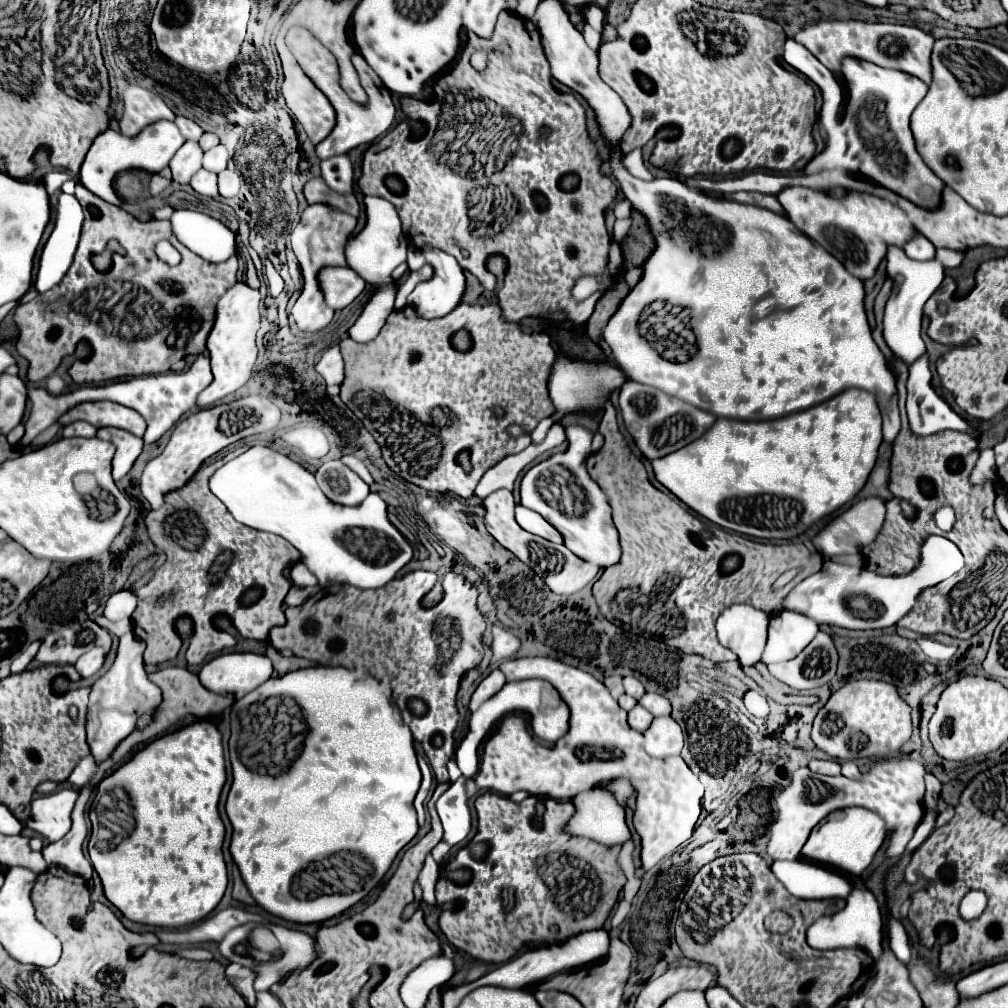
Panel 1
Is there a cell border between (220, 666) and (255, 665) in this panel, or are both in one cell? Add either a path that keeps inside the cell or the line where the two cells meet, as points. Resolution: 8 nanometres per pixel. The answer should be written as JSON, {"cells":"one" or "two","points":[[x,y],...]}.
{"cells":"one","points":[[238,665]]}

